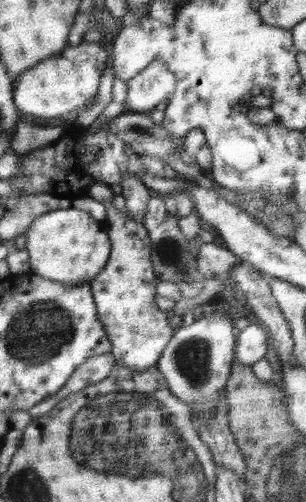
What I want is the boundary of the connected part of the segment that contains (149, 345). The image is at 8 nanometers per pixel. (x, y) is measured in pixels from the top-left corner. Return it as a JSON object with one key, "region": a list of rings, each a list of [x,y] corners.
{"region":[[[93,184],[86,196],[106,207],[108,216],[104,227],[112,245],[105,268],[89,282],[98,319],[111,342],[110,353],[116,364],[143,372],[156,364],[175,331],[169,327],[170,314],[164,314],[155,304],[156,286],[160,280],[151,262],[151,240],[144,225],[120,214],[112,206],[115,194],[108,185]]]}

